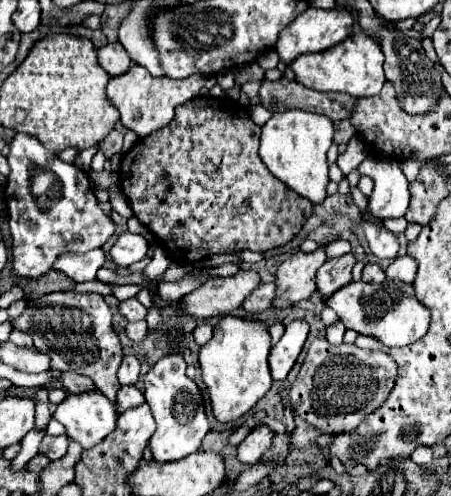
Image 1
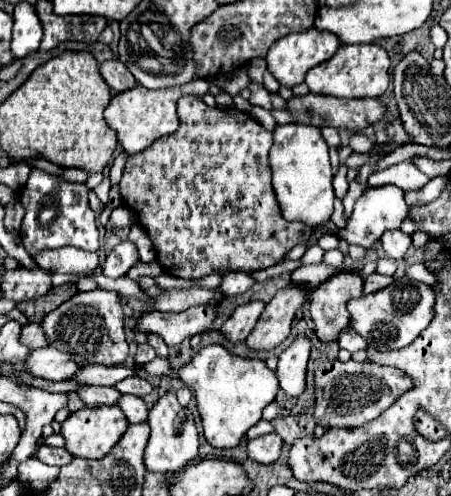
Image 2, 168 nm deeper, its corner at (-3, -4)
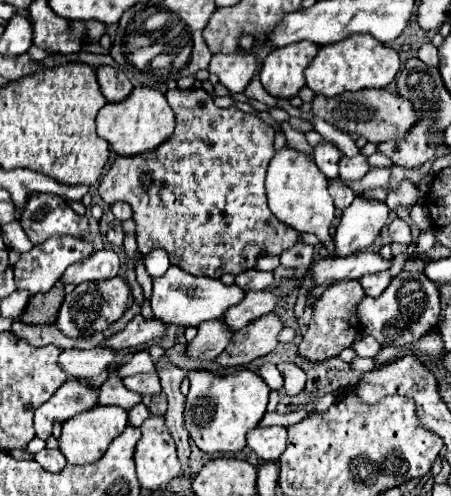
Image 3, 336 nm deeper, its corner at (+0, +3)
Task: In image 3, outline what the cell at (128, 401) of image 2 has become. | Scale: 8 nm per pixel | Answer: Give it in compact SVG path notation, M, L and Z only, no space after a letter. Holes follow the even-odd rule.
M138 404L138 406L134 406L132 408L132 412L128 412L128 418L130 418L130 424L132 426L140 426L146 418L150 416L150 410L148 410L148 406L146 404Z

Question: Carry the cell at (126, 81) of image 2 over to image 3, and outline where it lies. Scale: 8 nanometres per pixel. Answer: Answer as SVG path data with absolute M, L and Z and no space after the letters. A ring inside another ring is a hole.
M100 66L96 70L96 78L100 84L100 90L108 102L120 102L130 96L132 84L126 78L126 74L112 66Z

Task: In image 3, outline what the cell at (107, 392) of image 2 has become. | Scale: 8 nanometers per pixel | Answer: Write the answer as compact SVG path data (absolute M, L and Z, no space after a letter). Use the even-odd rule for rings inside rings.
M114 374L100 386L100 404L104 406L120 406L124 410L132 410L140 402L144 402L144 398L140 394L130 392L122 384L122 378Z

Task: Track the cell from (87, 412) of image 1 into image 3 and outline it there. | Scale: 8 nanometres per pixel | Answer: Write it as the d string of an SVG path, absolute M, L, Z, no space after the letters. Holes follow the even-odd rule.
M98 406L92 408L88 412L82 412L80 416L74 416L72 420L68 420L62 426L62 436L58 440L60 444L60 452L66 456L68 464L92 464L98 462L108 444L124 432L124 428L128 426L128 414L122 408L112 408L112 406Z

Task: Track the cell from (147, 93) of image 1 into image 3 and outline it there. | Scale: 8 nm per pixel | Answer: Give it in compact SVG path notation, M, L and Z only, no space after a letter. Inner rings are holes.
M134 88L122 102L108 102L96 118L96 132L104 138L118 156L138 156L156 150L174 132L174 112L166 96L154 88Z

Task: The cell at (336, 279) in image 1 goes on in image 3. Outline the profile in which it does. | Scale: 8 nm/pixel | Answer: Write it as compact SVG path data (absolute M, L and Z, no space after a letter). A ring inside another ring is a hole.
M344 280L340 284L332 284L316 302L314 302L314 316L304 334L302 342L298 344L298 356L310 362L324 362L338 356L344 348L350 348L356 336L362 332L360 322L356 318L356 304L364 298L364 290L356 280Z

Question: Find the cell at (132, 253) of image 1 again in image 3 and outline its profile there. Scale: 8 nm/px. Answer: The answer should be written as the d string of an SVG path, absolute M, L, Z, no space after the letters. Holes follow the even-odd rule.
M96 250L88 260L72 264L68 272L60 278L64 284L82 284L88 280L108 280L114 278L120 270L120 260L114 250Z

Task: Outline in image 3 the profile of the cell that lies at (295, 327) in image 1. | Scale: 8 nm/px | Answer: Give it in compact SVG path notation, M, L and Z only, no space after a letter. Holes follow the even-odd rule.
M280 362L280 364L278 364L278 370L280 370L282 376L284 376L284 392L286 392L286 394L294 396L294 394L298 394L298 392L304 388L304 384L306 384L306 374L304 374L298 366L294 366L294 364L290 364L290 362Z

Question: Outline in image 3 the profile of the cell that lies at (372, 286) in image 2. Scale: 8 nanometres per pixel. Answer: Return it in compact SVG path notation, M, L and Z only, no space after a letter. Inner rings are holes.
M376 272L376 274L364 276L364 278L360 280L360 284L362 284L362 288L364 288L364 292L366 292L368 296L378 298L378 296L386 290L386 286L390 284L390 280L392 280L390 272Z

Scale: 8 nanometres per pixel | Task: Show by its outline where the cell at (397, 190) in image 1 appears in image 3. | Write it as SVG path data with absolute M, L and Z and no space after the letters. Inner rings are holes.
M354 198L336 226L334 256L344 258L372 246L388 220L388 212L384 202Z

